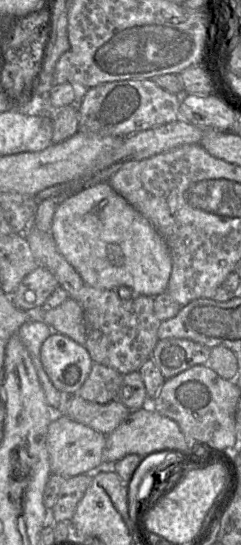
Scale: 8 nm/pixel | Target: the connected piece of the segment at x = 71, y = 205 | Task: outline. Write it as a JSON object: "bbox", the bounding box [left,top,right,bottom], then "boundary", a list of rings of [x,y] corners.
{"bbox":[50,182,172,297],"boundary":[[[108,182],[62,200],[56,207],[50,234],[62,256],[87,286],[105,290],[127,286],[135,294],[150,297],[167,291],[172,271],[168,245],[150,221]]]}

